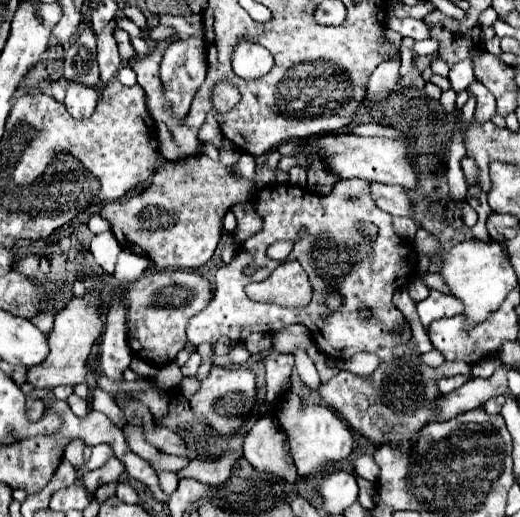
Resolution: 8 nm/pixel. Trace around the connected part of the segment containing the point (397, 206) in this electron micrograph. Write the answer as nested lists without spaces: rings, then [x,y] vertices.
[[[372,184],[372,198],[380,210],[392,216],[414,216],[414,204],[402,186]]]

